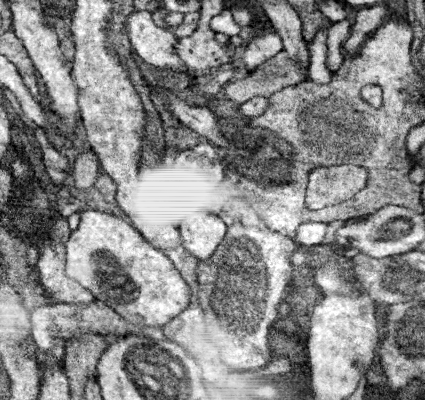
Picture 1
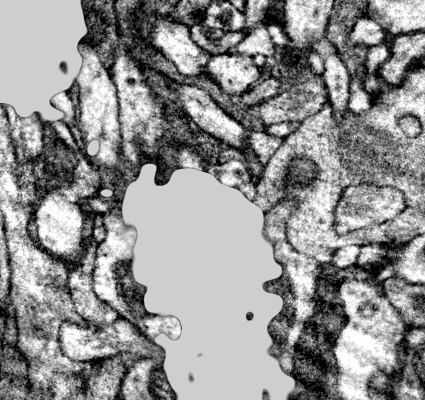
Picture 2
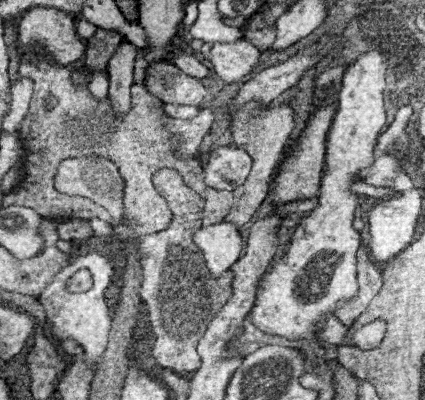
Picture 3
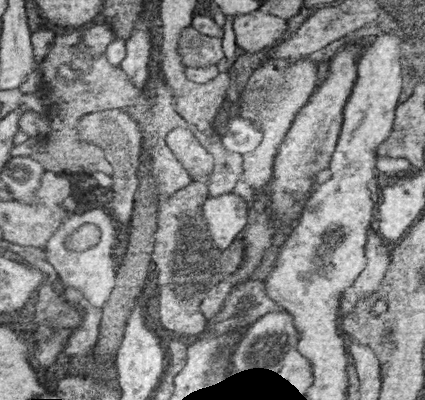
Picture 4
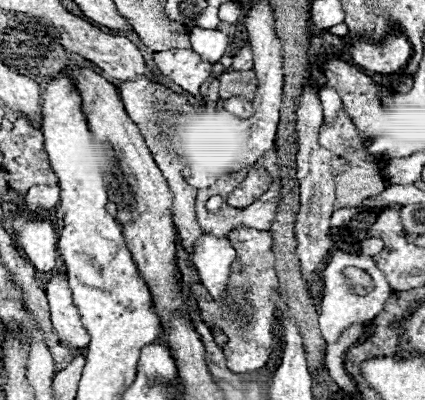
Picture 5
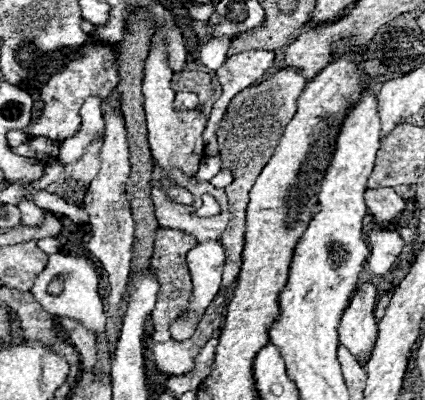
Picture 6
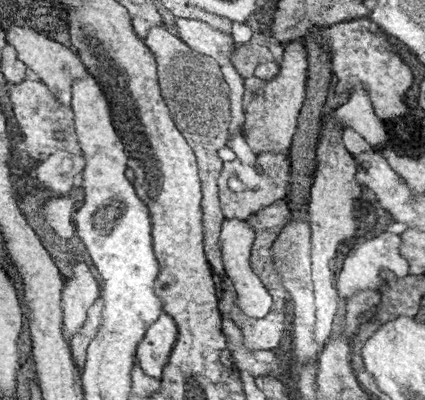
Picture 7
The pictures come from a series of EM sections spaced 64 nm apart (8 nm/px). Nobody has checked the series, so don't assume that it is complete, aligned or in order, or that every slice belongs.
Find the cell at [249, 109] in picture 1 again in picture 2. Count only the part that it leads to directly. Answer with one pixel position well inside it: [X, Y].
[282, 130]

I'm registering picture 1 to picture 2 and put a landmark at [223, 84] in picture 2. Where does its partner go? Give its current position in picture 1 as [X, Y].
[186, 67]

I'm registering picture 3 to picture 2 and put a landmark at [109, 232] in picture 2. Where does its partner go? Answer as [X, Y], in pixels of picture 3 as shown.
[345, 221]

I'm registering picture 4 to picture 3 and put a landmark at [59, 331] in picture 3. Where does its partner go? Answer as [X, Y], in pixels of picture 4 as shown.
[65, 287]

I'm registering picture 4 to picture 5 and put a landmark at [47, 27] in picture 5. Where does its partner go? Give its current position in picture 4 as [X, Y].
[398, 0]

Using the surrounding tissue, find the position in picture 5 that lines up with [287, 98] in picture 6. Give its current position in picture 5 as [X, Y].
[137, 98]

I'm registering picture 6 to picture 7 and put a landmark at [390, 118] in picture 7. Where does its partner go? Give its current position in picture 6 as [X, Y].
[58, 136]

